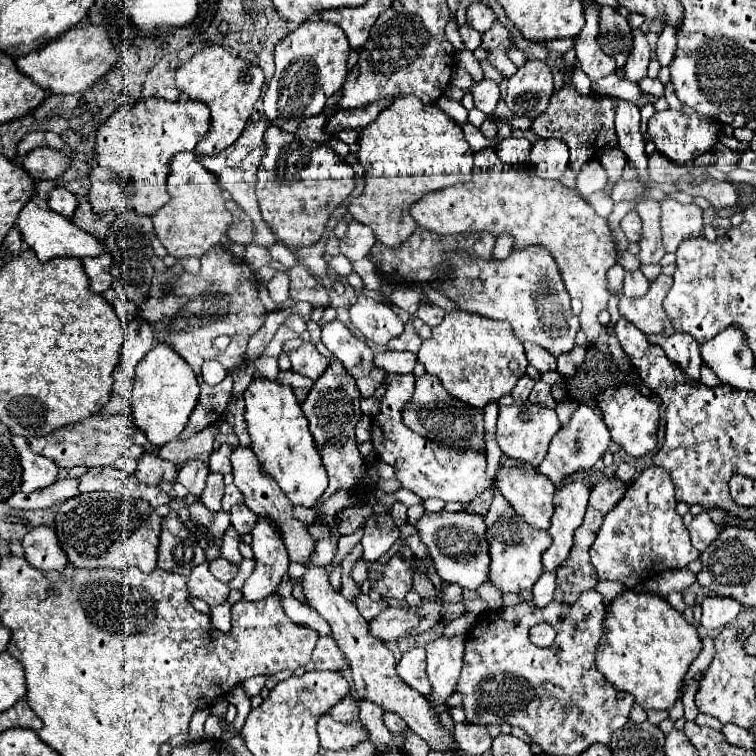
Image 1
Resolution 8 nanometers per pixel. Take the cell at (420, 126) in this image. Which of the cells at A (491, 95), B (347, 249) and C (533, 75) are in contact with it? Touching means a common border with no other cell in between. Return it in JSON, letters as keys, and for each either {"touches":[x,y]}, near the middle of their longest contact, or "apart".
{"A":"apart","B":{"touches":[368,226]},"C":"apart"}

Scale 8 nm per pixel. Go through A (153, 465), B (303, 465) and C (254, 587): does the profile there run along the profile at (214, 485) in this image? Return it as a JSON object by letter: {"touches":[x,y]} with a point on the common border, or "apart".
{"A":"apart","B":"apart","C":"apart"}

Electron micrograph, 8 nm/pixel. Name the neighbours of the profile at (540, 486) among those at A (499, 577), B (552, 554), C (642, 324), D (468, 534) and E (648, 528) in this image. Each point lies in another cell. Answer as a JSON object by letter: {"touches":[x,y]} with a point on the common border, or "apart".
{"A":{"touches":[517,514]},"B":{"touches":[553,508]},"C":"apart","D":"apart","E":"apart"}

